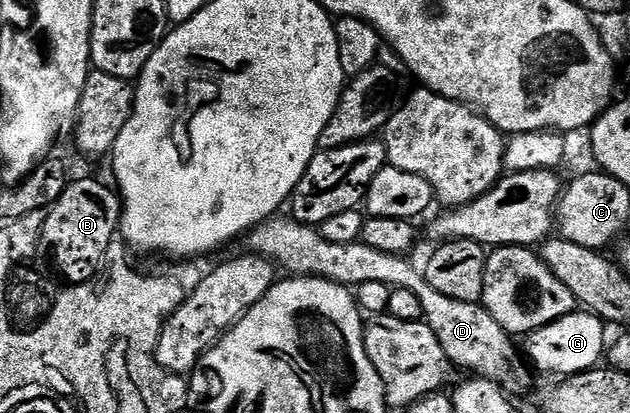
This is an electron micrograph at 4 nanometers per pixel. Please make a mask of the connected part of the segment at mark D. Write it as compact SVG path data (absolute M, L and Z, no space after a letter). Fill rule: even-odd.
M275 215L269 221L262 221L245 234L245 248L257 257L267 257L279 270L287 269L287 274L296 277L323 277L338 285L357 287L364 283L384 283L395 289L407 289L420 298L422 316L428 327L440 339L444 355L451 366L467 369L467 374L486 377L502 387L526 385L530 381L531 370L524 364L520 349L514 346L515 338L492 319L486 306L476 302L461 302L436 291L428 283L421 268L414 269L410 259L396 257L365 243L344 245L328 243L313 225L302 225L293 216Z

